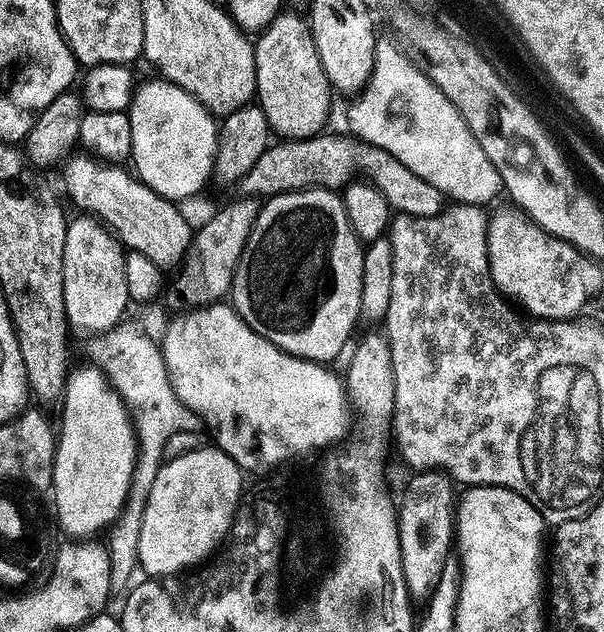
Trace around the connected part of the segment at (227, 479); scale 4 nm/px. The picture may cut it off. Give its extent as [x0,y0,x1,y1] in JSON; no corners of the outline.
[137,446,242,577]

